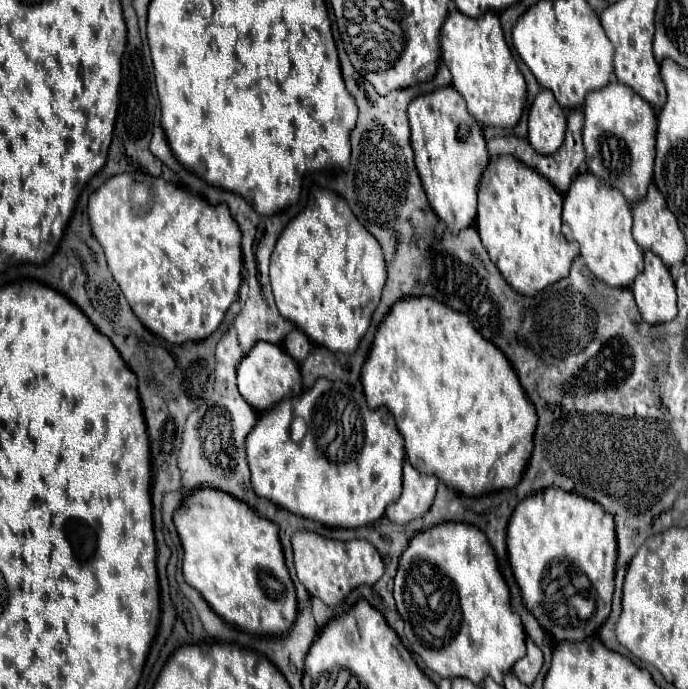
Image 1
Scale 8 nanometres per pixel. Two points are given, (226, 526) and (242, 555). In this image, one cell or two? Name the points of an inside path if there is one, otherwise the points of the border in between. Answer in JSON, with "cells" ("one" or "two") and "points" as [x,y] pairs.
{"cells":"one","points":[[248,552]]}

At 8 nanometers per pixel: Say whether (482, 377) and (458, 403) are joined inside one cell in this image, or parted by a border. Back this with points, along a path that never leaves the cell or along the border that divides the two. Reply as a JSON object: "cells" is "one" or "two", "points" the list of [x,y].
{"cells":"one","points":[[467,388]]}

